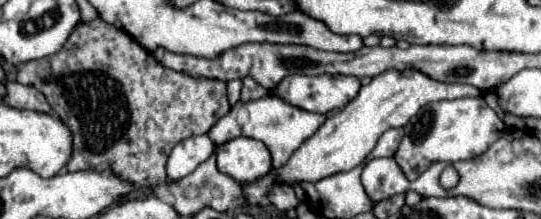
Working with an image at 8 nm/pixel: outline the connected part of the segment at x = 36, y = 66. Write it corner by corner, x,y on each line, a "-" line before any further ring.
100,18
90,24
78,24
68,38
66,46
42,60
32,60
18,66
18,82
34,86
50,102
52,110
72,132
72,156
66,164
68,170
106,170
112,168
124,180
136,182
136,186
162,186
166,184
166,162
172,148
190,136
208,134
210,128
230,112
226,98
226,84
210,78
192,78
182,72
174,72
158,60
154,54
142,48
126,32
102,22

